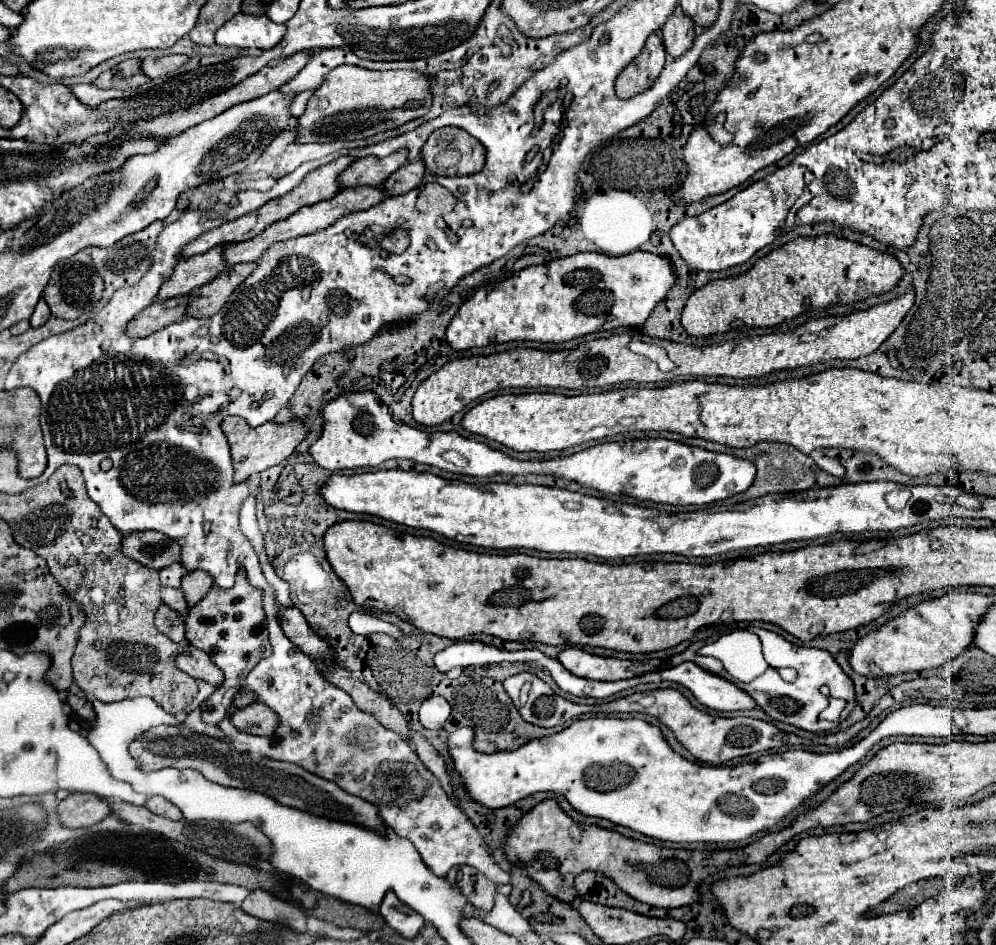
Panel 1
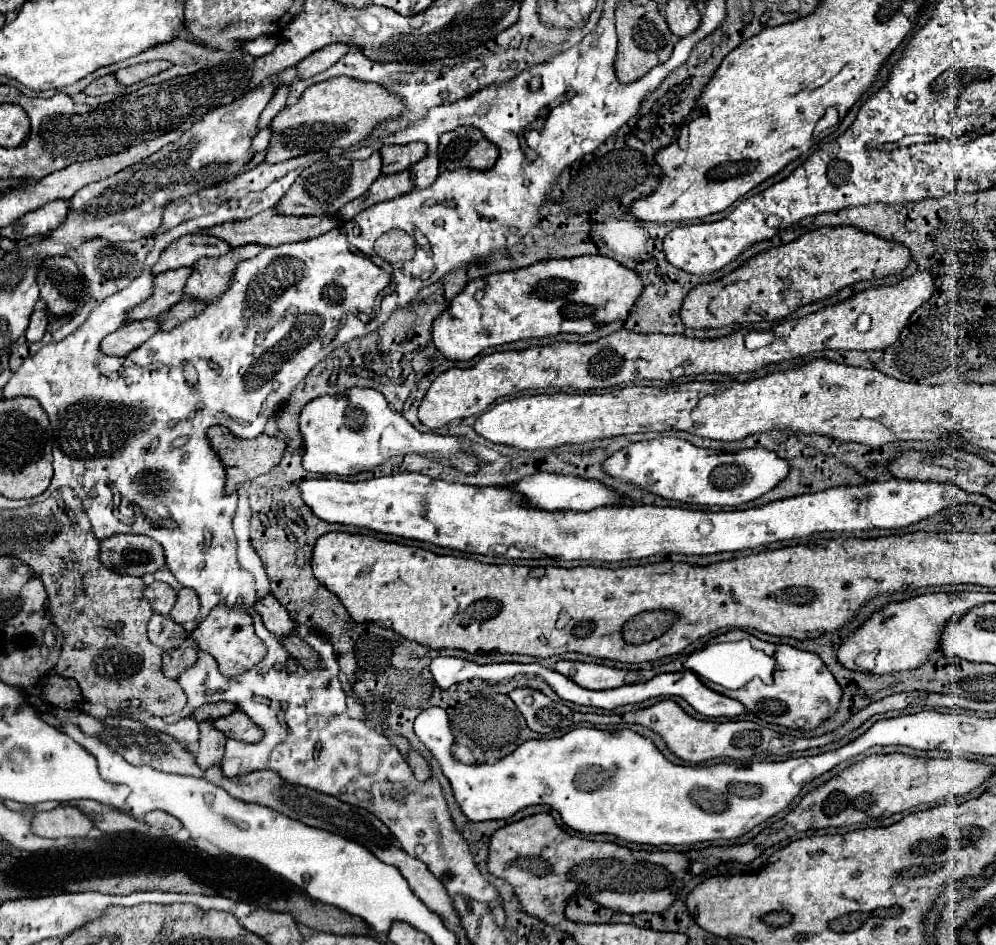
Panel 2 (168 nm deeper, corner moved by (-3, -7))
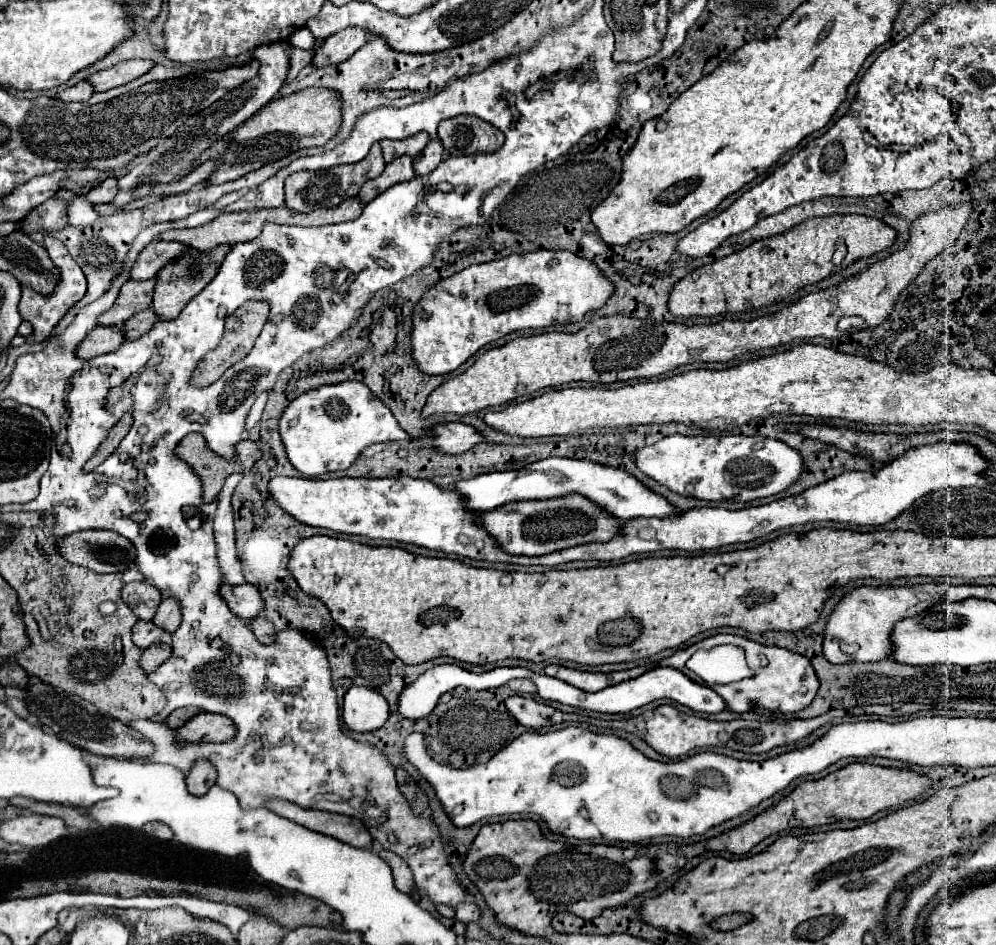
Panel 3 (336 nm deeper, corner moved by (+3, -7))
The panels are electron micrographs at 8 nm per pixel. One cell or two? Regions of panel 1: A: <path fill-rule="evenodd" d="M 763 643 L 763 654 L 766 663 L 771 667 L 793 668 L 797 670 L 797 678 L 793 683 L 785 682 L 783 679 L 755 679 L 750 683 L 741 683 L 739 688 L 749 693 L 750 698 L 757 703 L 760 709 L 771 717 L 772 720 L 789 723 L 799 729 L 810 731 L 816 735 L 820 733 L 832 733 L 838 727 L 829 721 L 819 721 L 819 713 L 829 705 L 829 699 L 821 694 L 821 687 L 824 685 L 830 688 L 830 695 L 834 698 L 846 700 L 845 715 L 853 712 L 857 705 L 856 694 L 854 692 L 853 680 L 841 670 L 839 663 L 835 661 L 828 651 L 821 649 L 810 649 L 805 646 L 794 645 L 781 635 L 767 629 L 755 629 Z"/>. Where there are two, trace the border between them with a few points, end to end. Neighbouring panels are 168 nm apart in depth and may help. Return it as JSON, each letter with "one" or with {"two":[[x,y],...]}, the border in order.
{"A":"one"}

